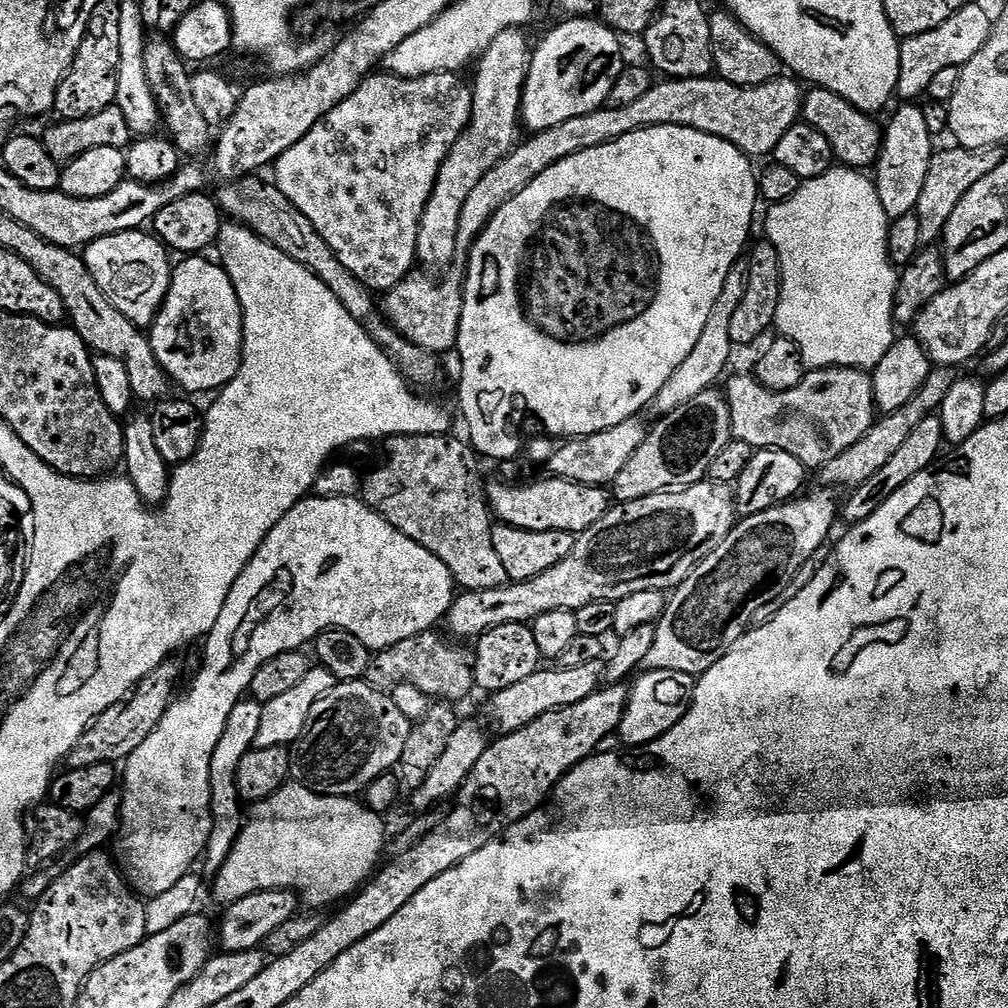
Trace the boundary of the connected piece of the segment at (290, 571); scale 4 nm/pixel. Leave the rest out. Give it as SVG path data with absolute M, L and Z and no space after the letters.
M309 495L307 498L298 501L291 510L270 530L270 534L260 544L259 550L253 554L252 561L245 566L242 574L234 582L226 602L222 606L222 614L218 614L218 622L214 622L214 630L210 630L206 637L208 645L204 648L204 666L200 674L193 678L192 689L179 698L173 699L172 705L168 707L167 714L158 722L154 734L134 750L128 759L122 764L122 799L124 805L120 811L120 830L114 841L115 859L122 869L122 875L133 889L141 897L151 898L158 896L177 885L178 880L189 875L193 871L192 863L199 861L204 855L204 847L208 845L210 830L212 829L212 795L210 794L210 762L214 758L214 749L218 747L218 738L222 738L222 730L226 730L226 722L230 722L230 710L238 706L240 700L249 695L254 674L258 674L260 667L270 658L274 658L283 652L295 652L311 645L317 636L327 632L329 628L341 628L358 638L368 648L379 650L389 648L398 642L406 642L406 638L414 638L418 634L427 632L437 627L436 623L443 621L448 615L448 607L452 605L454 599L454 577L452 571L445 566L442 561L430 550L426 550L418 542L406 538L386 518L382 518L364 503L363 499L354 496L343 496L342 498L326 498L325 496Z

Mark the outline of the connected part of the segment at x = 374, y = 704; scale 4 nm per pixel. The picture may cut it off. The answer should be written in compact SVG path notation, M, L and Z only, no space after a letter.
M349 680L347 682L337 683L330 694L326 694L316 703L312 711L312 719L308 722L308 729L298 741L298 749L300 748L300 760L298 756L298 768L304 771L303 779L306 781L307 787L314 788L316 791L322 793L324 796L351 796L355 797L357 794L363 793L377 780L380 776L389 775L393 771L392 767L395 764L399 765L404 758L404 751L406 750L406 740L408 735L412 732L413 721L406 718L406 714L402 714L402 710L398 710L398 706L394 706L391 695L387 691L373 688L371 684L364 680Z

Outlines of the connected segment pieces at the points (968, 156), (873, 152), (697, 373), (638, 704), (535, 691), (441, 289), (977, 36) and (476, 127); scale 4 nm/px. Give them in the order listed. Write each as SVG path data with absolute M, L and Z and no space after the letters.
M951 146L945 152L937 151L930 162L930 170L926 170L926 182L922 185L922 194L916 203L916 216L919 219L922 245L932 246L943 237L944 227L954 214L954 206L978 182L978 178L986 178L994 166L998 166L1006 158L1006 152L1003 147L994 148L962 148Z
M816 86L811 91L804 98L803 123L814 126L814 130L818 130L818 134L822 134L826 142L830 142L833 157L843 167L871 169L880 157L880 144L884 140L881 125L876 125L877 117L854 107L850 102L846 102L846 98L825 88Z
M741 258L736 261L730 274L726 274L722 294L718 294L718 302L714 302L714 310L710 310L710 318L706 318L706 326L702 329L702 334L698 337L698 343L694 345L694 350L690 350L690 354L684 359L682 366L678 366L678 370L674 370L674 374L670 374L666 386L662 386L662 390L658 390L658 394L652 399L650 405L651 411L656 411L656 414L667 414L678 410L678 406L686 406L686 402L691 402L693 398L698 398L698 394L709 391L715 385L712 383L720 375L723 377L729 371L729 369L727 370L728 359L731 358L732 351L734 351L734 345L730 338L730 322L733 320L738 306L742 306L742 298L746 298L747 281L748 261Z
M648 670L643 673L636 686L632 686L628 700L628 709L618 729L618 736L625 740L625 745L639 746L649 744L664 736L692 707L696 693L697 677L682 674L678 670Z
M590 662L587 666L575 668L544 666L530 674L530 678L522 678L522 682L517 682L515 686L506 686L506 690L491 693L492 705L488 708L488 716L497 733L517 732L530 726L530 722L542 718L542 714L550 714L590 698L590 694L600 691L605 680L606 668L601 662Z
M413 271L401 284L388 289L382 300L382 312L392 327L397 328L410 343L422 346L422 350L445 354L457 347L460 339L460 323L462 322L464 306L464 289L461 277L448 276L445 280L431 280L423 271Z
M970 2L962 10L958 10L942 26L934 26L934 30L926 30L917 36L907 37L900 45L900 61L898 62L898 82L896 83L896 96L904 102L916 102L927 93L930 81L941 70L949 66L963 68L986 42L992 33L994 20L982 5Z
M518 28L502 30L502 34L490 42L475 65L476 84L474 80L471 85L472 118L442 166L420 223L416 255L419 263L425 264L425 269L444 268L455 258L460 248L460 223L466 198L470 198L474 186L482 182L482 178L499 160L504 160L514 151L521 139L524 83L533 50L526 33Z

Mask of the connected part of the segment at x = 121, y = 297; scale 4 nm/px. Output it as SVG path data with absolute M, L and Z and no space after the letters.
M137 230L110 234L106 238L98 238L82 252L85 266L94 282L98 282L108 296L108 301L142 330L151 329L156 315L160 313L170 290L174 267L173 261L168 261L169 249L155 235L147 236L146 233Z

